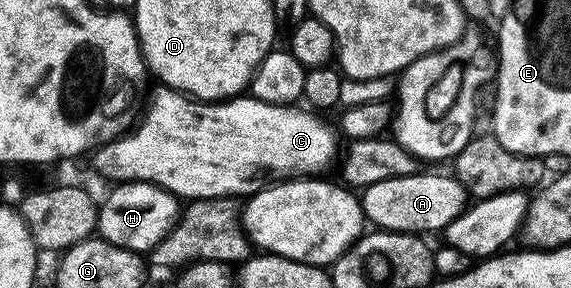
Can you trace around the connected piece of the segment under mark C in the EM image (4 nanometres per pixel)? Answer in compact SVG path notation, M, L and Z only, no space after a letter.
M166 88L160 89L160 94L156 96L155 103L151 106L151 111L143 118L143 123L135 131L124 133L122 136L98 147L94 151L95 170L103 178L112 178L112 183L122 184L124 182L151 182L154 186L162 186L163 189L183 200L194 200L197 198L226 198L228 196L250 196L256 190L264 189L268 184L274 184L284 180L303 180L308 176L319 176L323 169L335 158L335 134L322 122L318 113L310 109L294 106L274 106L258 102L250 96L236 96L230 100L221 102L200 102L192 100L186 94L180 94Z

